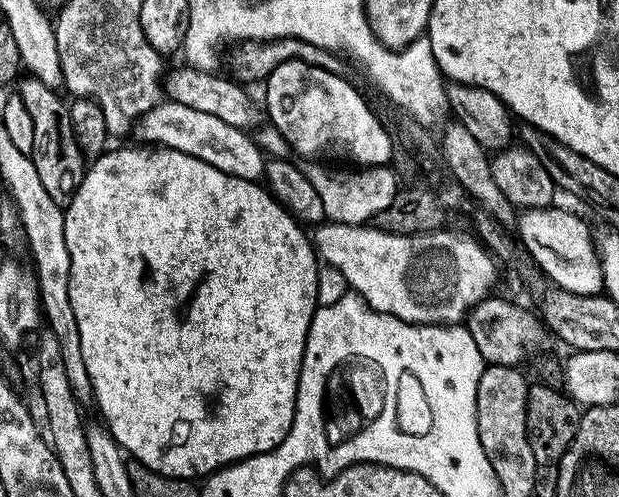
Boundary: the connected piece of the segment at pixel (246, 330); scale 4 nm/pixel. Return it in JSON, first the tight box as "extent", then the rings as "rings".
{"extent":[65,147,319,479],"rings":[[[137,147],[141,149],[113,149],[101,154],[86,168],[85,178],[79,183],[75,195],[65,209],[65,234],[67,235],[67,255],[71,255],[71,308],[75,311],[75,323],[79,323],[79,343],[83,343],[83,363],[87,363],[87,375],[91,379],[93,401],[101,412],[100,420],[104,422],[109,434],[117,440],[118,445],[132,460],[141,461],[151,471],[162,473],[168,477],[184,477],[186,479],[201,479],[210,473],[234,465],[237,461],[245,461],[249,457],[259,457],[270,453],[291,431],[291,423],[295,415],[295,399],[297,384],[303,363],[303,351],[307,343],[307,331],[311,327],[313,312],[319,308],[315,295],[315,283],[319,258],[310,234],[299,224],[296,217],[269,192],[264,184],[248,181],[235,175],[227,175],[219,171],[219,167],[211,167],[211,163],[203,163],[203,159],[195,159],[195,155],[187,155],[183,151],[163,149],[160,147]]]}

